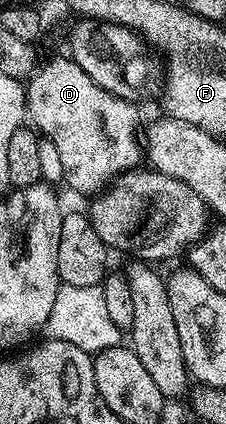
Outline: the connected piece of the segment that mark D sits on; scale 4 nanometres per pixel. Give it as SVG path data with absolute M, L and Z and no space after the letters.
M66 55L51 60L40 67L26 81L27 116L36 133L48 136L57 146L57 158L63 171L63 180L75 192L91 192L99 194L112 182L118 181L124 174L136 171L141 160L141 128L139 132L139 116L135 113L135 104L123 100L119 96L109 94L109 90L101 90L77 62Z

